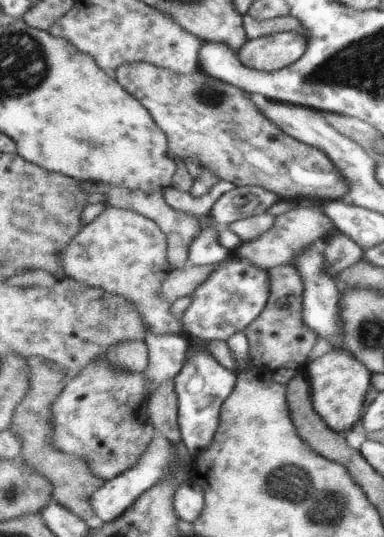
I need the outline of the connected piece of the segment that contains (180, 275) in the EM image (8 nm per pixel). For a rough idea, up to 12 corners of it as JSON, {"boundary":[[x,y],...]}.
{"boundary":[[224,262],[174,269],[164,281],[163,293],[173,302],[191,295]]}

